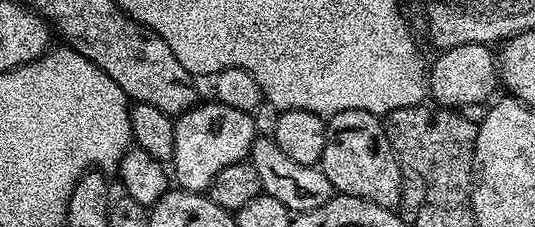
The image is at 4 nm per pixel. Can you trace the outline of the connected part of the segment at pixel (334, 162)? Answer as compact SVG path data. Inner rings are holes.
M349 109L330 116L326 124L327 144L321 170L325 177L329 177L332 188L340 195L352 195L382 207L398 208L403 203L403 174L391 148L384 120L368 111Z

